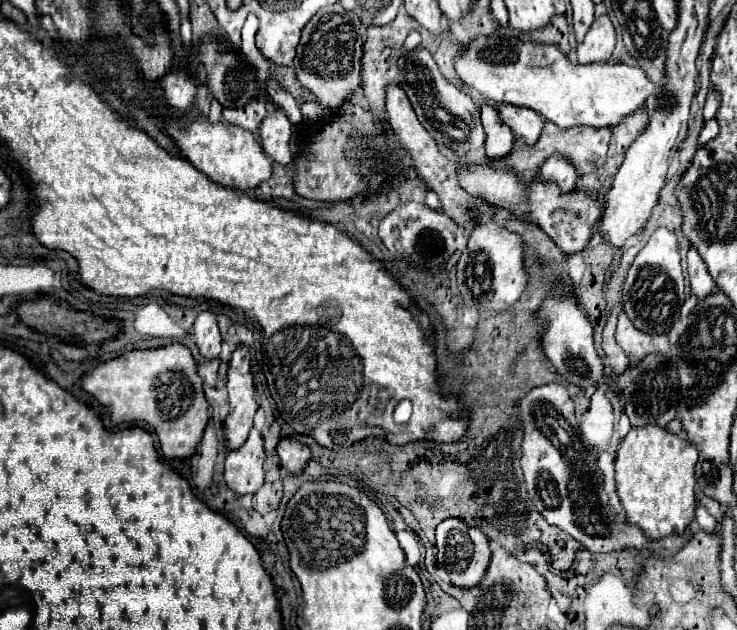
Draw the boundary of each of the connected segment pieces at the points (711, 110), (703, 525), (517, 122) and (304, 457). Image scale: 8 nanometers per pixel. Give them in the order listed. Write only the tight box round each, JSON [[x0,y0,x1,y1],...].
[[704,92,718,120],[696,506,716,534],[496,104,544,144],[276,440,310,474]]

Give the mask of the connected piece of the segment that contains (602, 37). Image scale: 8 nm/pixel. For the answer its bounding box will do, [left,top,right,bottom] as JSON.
[578,14,616,64]

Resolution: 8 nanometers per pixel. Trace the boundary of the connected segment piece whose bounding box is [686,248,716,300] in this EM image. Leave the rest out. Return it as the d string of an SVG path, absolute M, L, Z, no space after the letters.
M694 248L688 250L686 264L688 264L688 278L690 278L692 294L698 300L704 300L706 296L714 294L716 292L716 284L712 284L712 278L708 276L708 268L706 268L704 260L700 260L700 256L698 256L698 252Z

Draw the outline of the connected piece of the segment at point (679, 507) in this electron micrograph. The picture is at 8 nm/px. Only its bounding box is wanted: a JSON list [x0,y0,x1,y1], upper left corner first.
[614,426,698,540]

